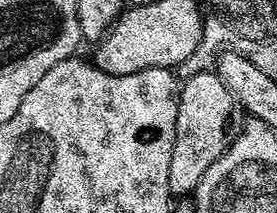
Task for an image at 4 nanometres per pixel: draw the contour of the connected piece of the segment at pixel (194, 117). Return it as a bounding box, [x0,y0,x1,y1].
[169,70,245,196]

